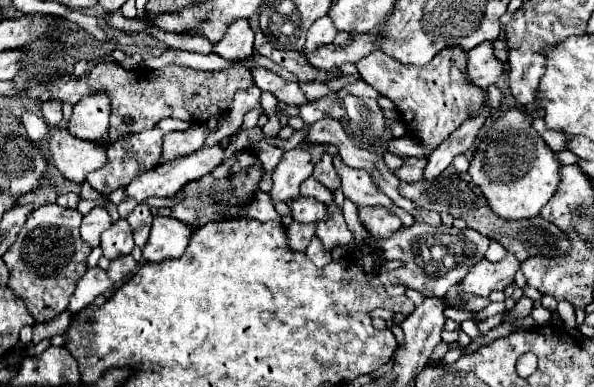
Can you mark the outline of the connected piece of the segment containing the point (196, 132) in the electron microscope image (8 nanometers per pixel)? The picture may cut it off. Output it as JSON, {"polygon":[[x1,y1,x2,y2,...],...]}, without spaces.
{"polygon":[[194,123,190,129,186,131,174,131,174,133,168,133,164,137,164,145,162,145,162,157,160,157,160,163,170,163,172,159,180,157,180,155,188,155,188,153,194,153,198,151,202,145,204,145,204,139,208,135,208,127,206,123]]}

